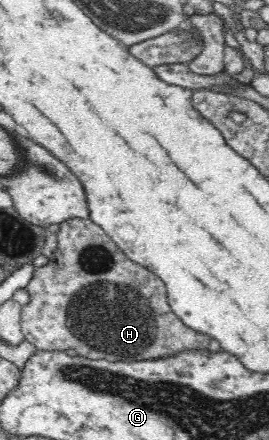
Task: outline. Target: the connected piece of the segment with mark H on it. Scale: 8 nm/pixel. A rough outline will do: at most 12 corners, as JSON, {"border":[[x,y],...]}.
{"border":[[91,218],[60,224],[22,307],[37,349],[112,362],[207,349]]}

